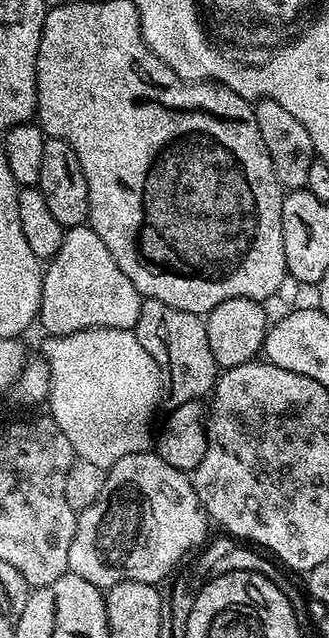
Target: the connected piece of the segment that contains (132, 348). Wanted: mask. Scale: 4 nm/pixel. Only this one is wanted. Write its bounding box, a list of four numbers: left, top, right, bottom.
[45,329,161,470]

